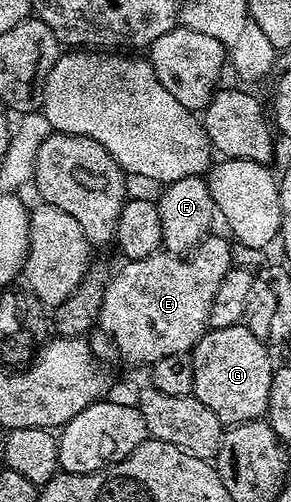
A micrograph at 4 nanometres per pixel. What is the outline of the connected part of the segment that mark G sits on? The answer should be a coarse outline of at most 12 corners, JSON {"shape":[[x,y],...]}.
{"shape":[[243,323],[190,353],[192,395],[225,426],[268,410],[269,345]]}

